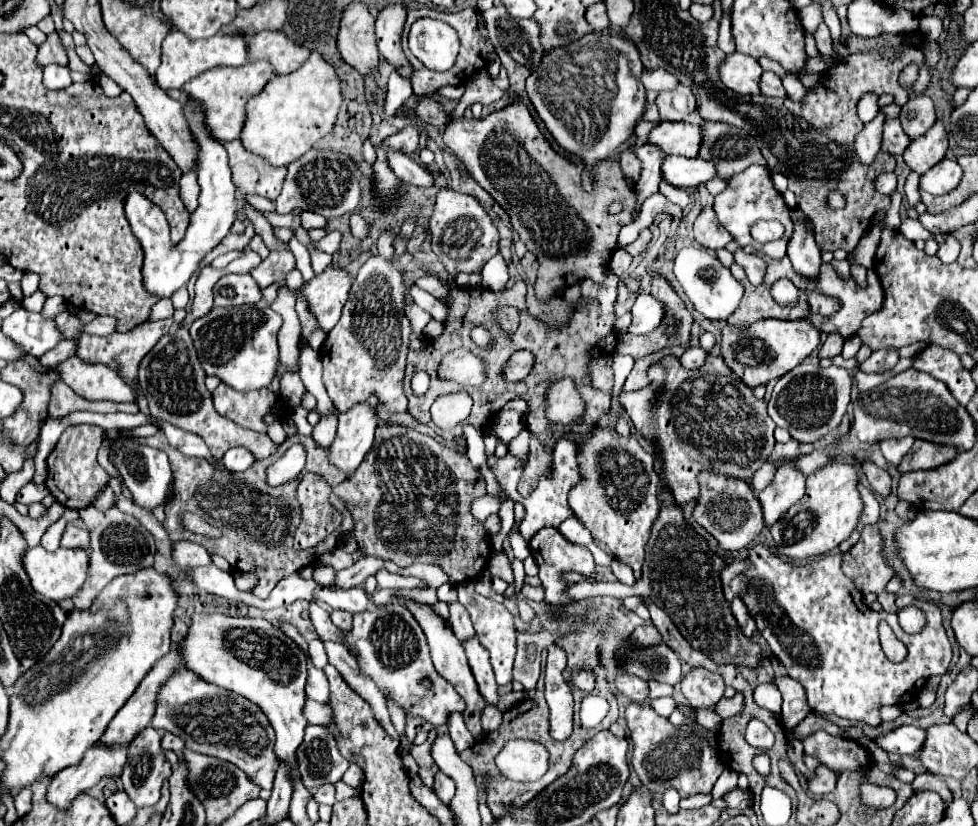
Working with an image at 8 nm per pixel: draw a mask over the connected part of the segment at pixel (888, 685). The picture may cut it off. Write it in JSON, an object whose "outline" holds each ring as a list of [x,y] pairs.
{"outline":[[[758,543],[744,559],[726,561],[720,569],[720,581],[728,603],[736,597],[744,601],[776,659],[806,689],[812,711],[878,725],[882,721],[878,715],[882,705],[898,705],[904,695],[908,701],[922,691],[932,675],[946,673],[952,649],[942,627],[940,607],[912,595],[902,595],[898,605],[920,607],[926,615],[926,625],[920,633],[910,635],[898,625],[896,613],[882,611],[882,621],[888,621],[898,639],[908,647],[904,661],[888,661],[878,641],[880,613],[864,603],[862,593],[842,573],[840,563],[842,555],[836,553],[822,555],[806,565],[792,565],[772,553],[768,545]]]}

